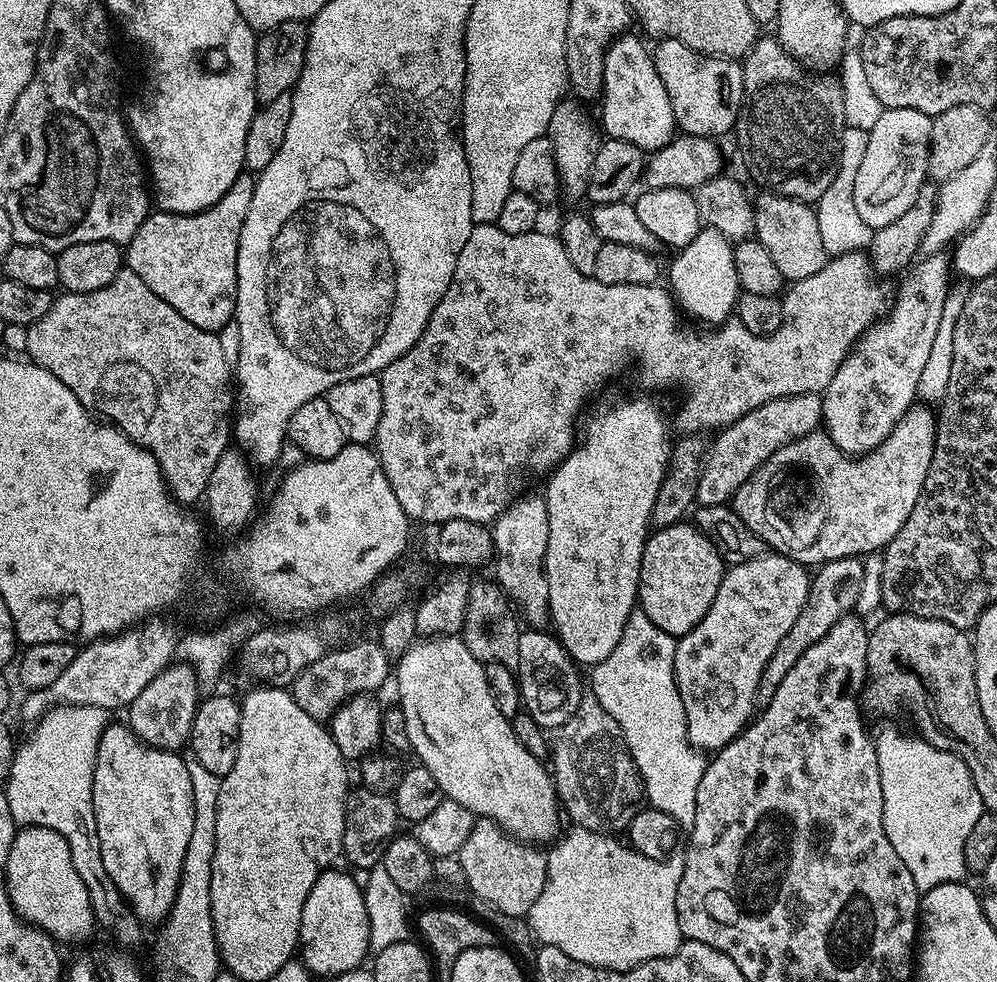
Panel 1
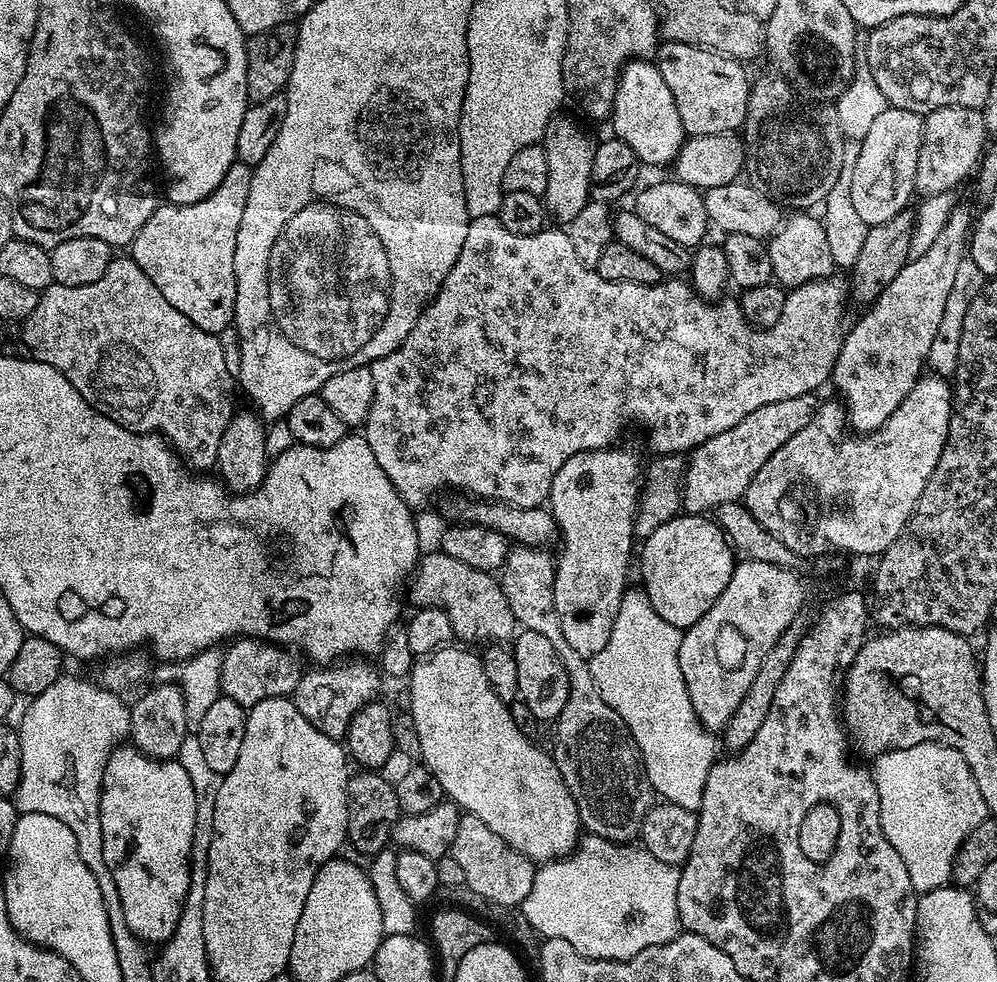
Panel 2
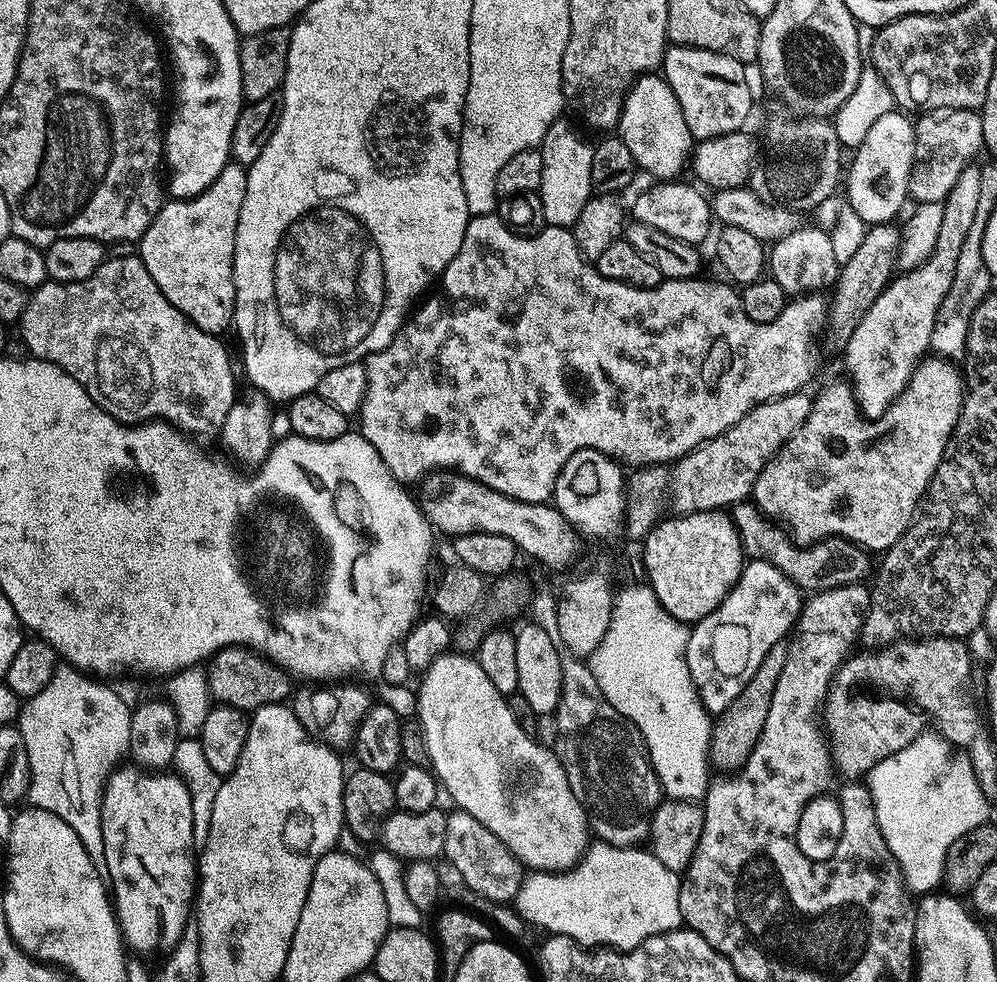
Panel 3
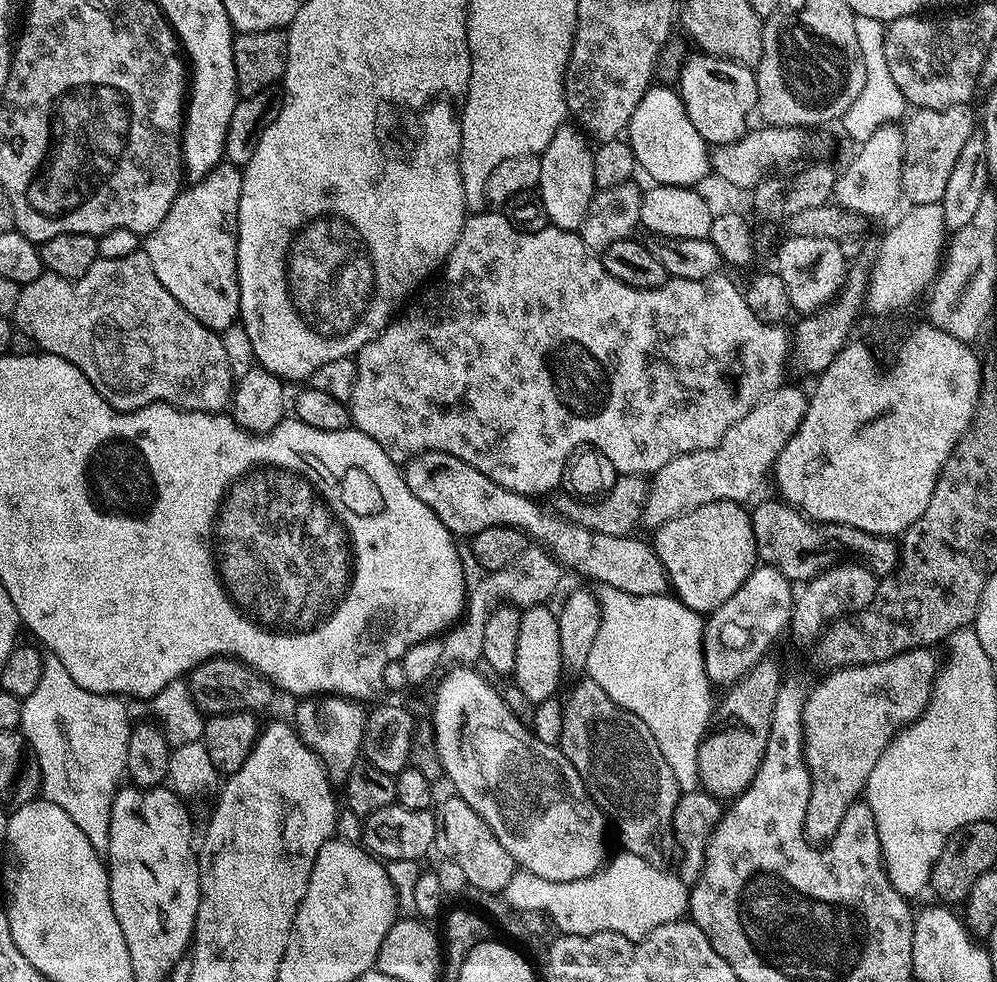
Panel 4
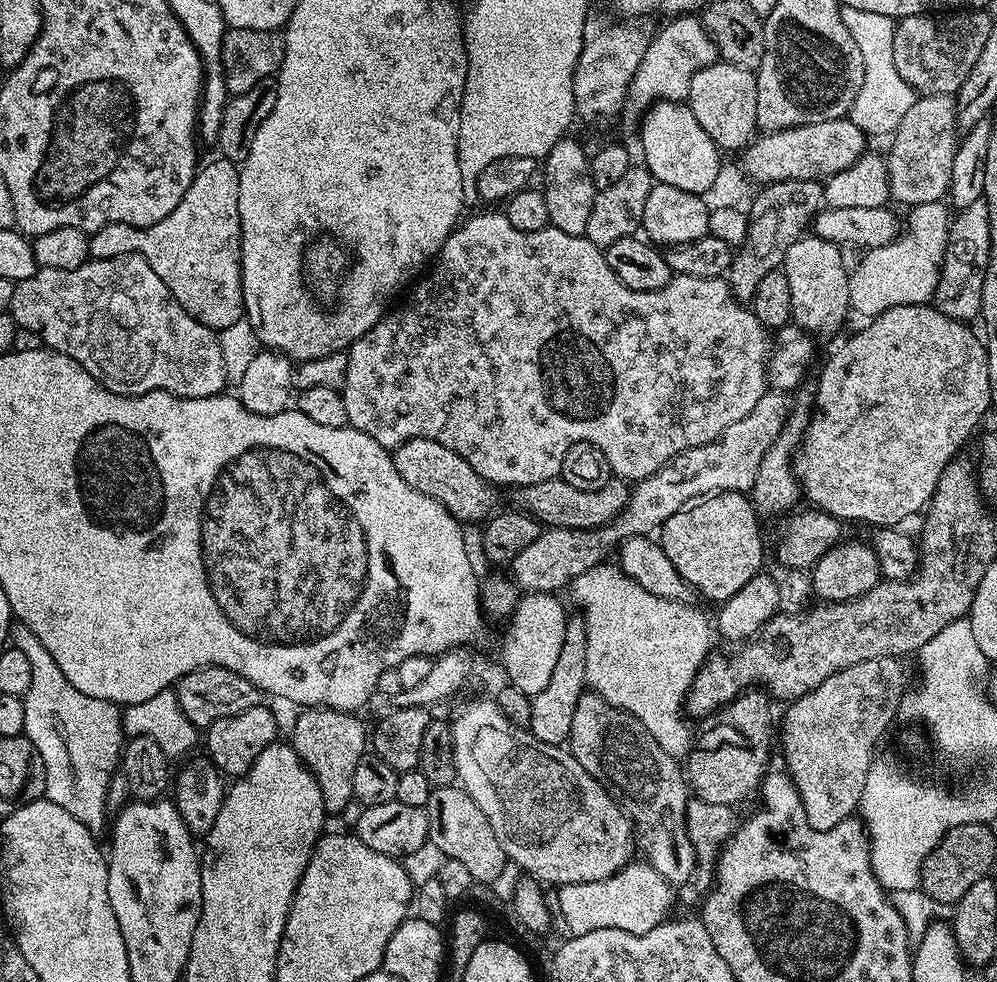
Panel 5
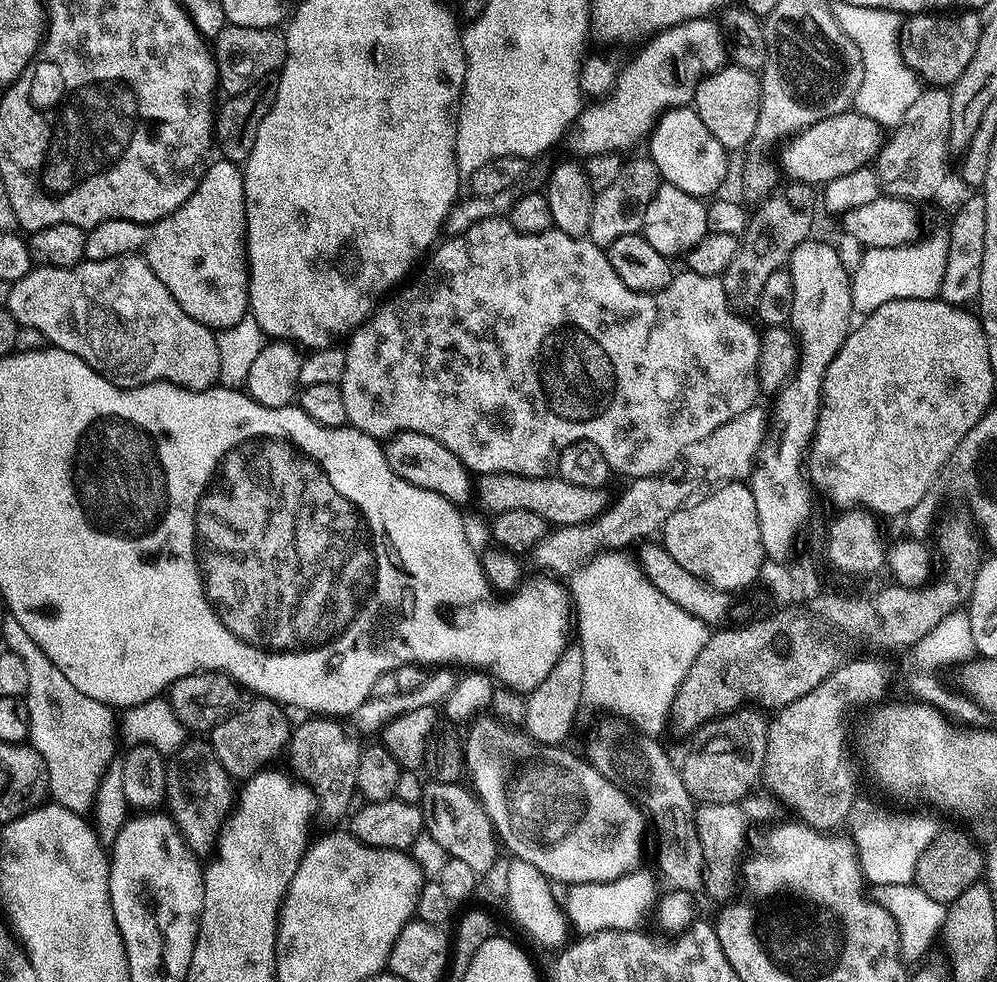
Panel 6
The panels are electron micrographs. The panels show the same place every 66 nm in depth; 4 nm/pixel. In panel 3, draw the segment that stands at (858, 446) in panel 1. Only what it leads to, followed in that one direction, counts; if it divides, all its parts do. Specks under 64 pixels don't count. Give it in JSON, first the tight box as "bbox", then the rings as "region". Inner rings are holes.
{"bbox":[842,162,981,419],"region":[[[973,162],[967,164],[962,174],[958,174],[958,182],[954,182],[950,194],[942,201],[942,223],[938,226],[938,242],[930,258],[919,267],[903,271],[889,281],[882,294],[874,298],[874,306],[866,310],[862,322],[858,322],[854,334],[850,334],[850,342],[844,347],[842,359],[852,375],[850,383],[856,393],[856,401],[869,419],[881,416],[904,393],[912,372],[931,349],[935,315],[950,289],[958,254],[977,212],[981,192],[980,169],[981,165]]]}

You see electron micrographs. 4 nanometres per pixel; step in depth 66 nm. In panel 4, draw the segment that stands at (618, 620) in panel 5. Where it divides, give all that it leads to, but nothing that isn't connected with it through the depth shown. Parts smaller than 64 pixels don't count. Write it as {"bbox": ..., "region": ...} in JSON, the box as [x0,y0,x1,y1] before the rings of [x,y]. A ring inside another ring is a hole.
{"bbox":[586,586,714,790],"region":[[[605,586],[599,591],[600,625],[590,650],[586,676],[598,682],[617,706],[646,722],[654,736],[656,749],[677,780],[677,786],[681,790],[695,789],[700,783],[698,750],[714,720],[713,689],[704,670],[705,621],[701,613],[692,612],[675,598],[635,596]]]}

